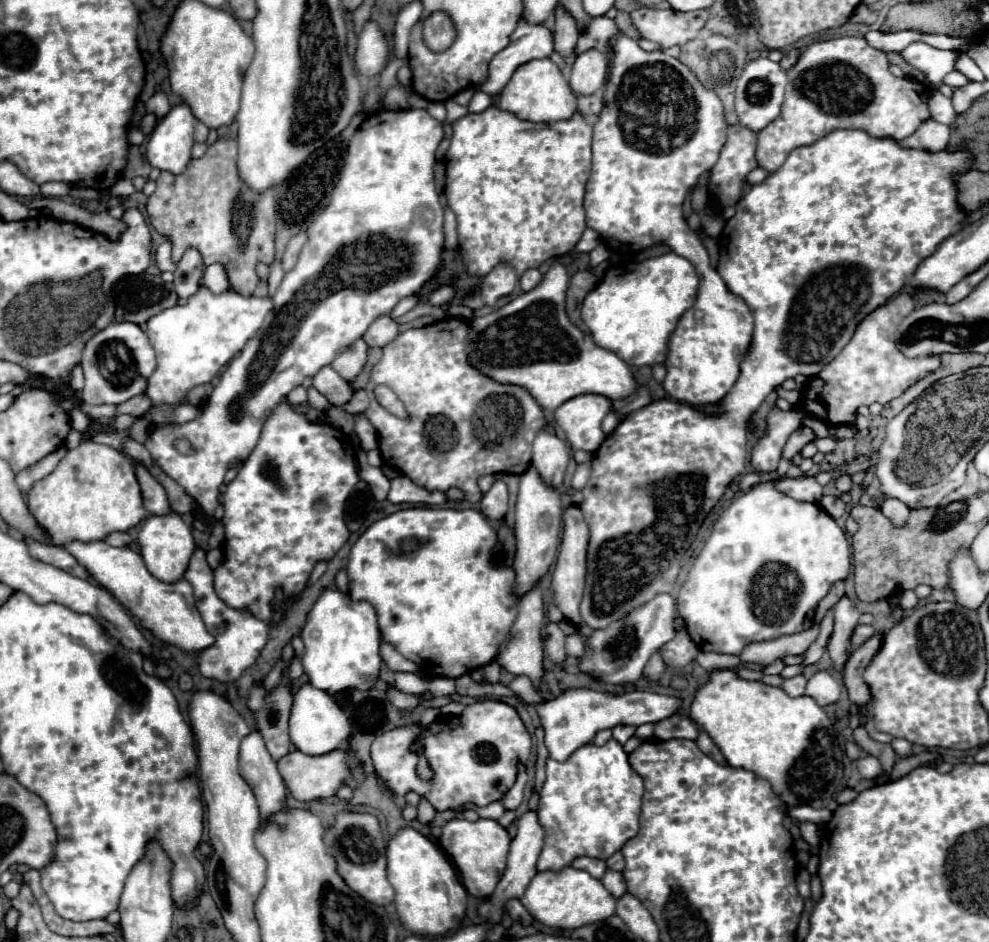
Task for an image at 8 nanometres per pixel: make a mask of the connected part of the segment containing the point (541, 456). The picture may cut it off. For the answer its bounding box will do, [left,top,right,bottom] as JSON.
[533,429,571,487]

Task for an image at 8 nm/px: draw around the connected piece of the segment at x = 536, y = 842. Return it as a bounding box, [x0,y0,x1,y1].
[479,809,543,923]

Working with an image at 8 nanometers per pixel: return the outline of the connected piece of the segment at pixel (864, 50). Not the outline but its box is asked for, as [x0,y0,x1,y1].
[757,37,929,171]

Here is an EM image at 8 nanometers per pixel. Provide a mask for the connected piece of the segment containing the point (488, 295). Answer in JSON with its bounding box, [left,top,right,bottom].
[481,263,519,305]

